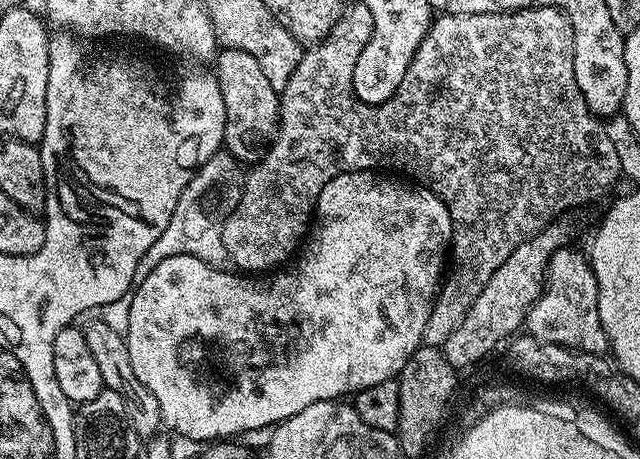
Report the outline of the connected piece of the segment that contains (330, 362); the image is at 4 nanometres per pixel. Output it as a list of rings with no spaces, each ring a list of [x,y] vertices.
[[[378,170],[340,174],[332,178],[332,182],[324,186],[324,190],[320,190],[318,206],[312,217],[312,227],[296,259],[273,274],[259,278],[254,274],[239,274],[234,270],[225,272],[225,267],[209,264],[188,254],[164,258],[164,262],[149,269],[145,273],[146,277],[143,275],[137,281],[129,297],[128,330],[124,335],[128,346],[128,358],[132,361],[132,374],[136,374],[142,385],[152,390],[152,398],[160,402],[162,422],[167,429],[170,427],[178,436],[187,436],[190,440],[202,440],[201,442],[218,442],[223,438],[237,437],[237,432],[254,432],[257,428],[269,429],[321,400],[346,398],[368,386],[376,386],[376,382],[393,380],[408,362],[408,358],[412,358],[412,354],[423,347],[424,326],[428,326],[428,314],[432,314],[434,298],[440,287],[440,277],[448,260],[451,234],[452,218],[448,214],[448,206],[444,206],[444,202],[432,189],[415,186],[405,179],[395,178]]]

